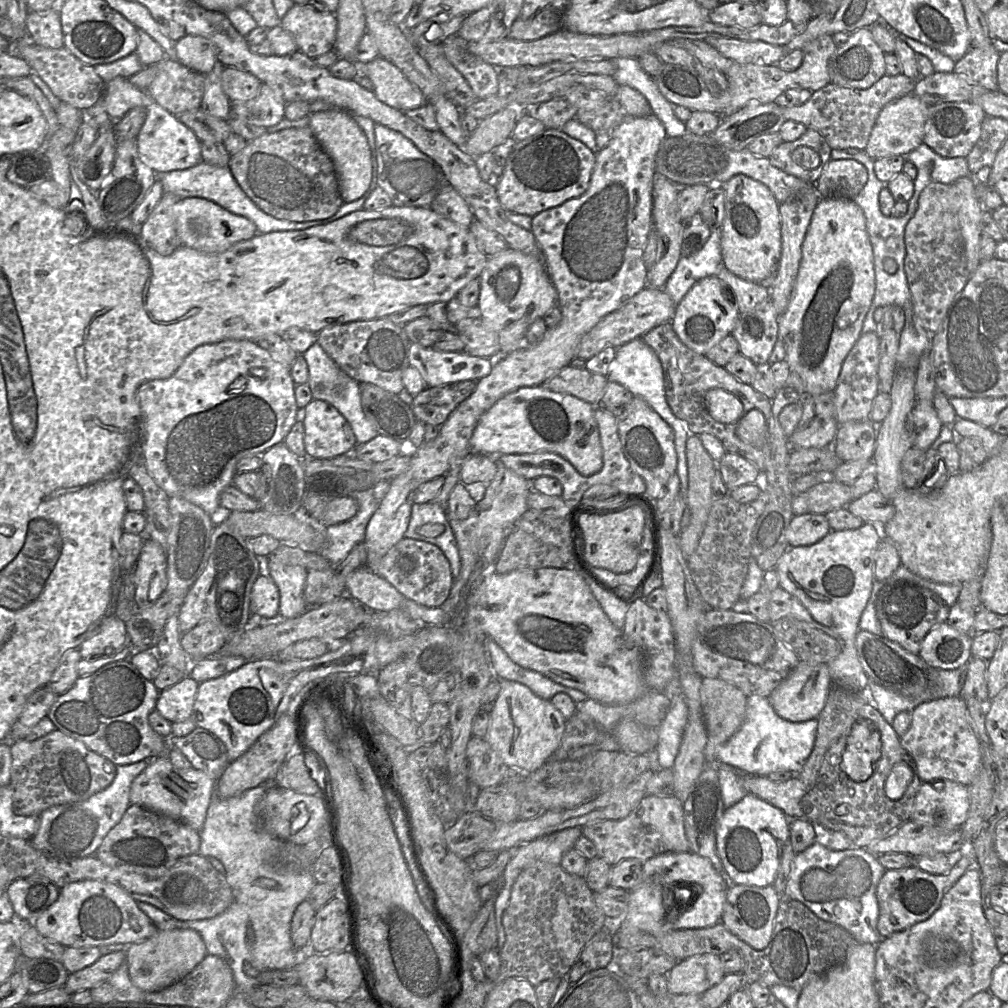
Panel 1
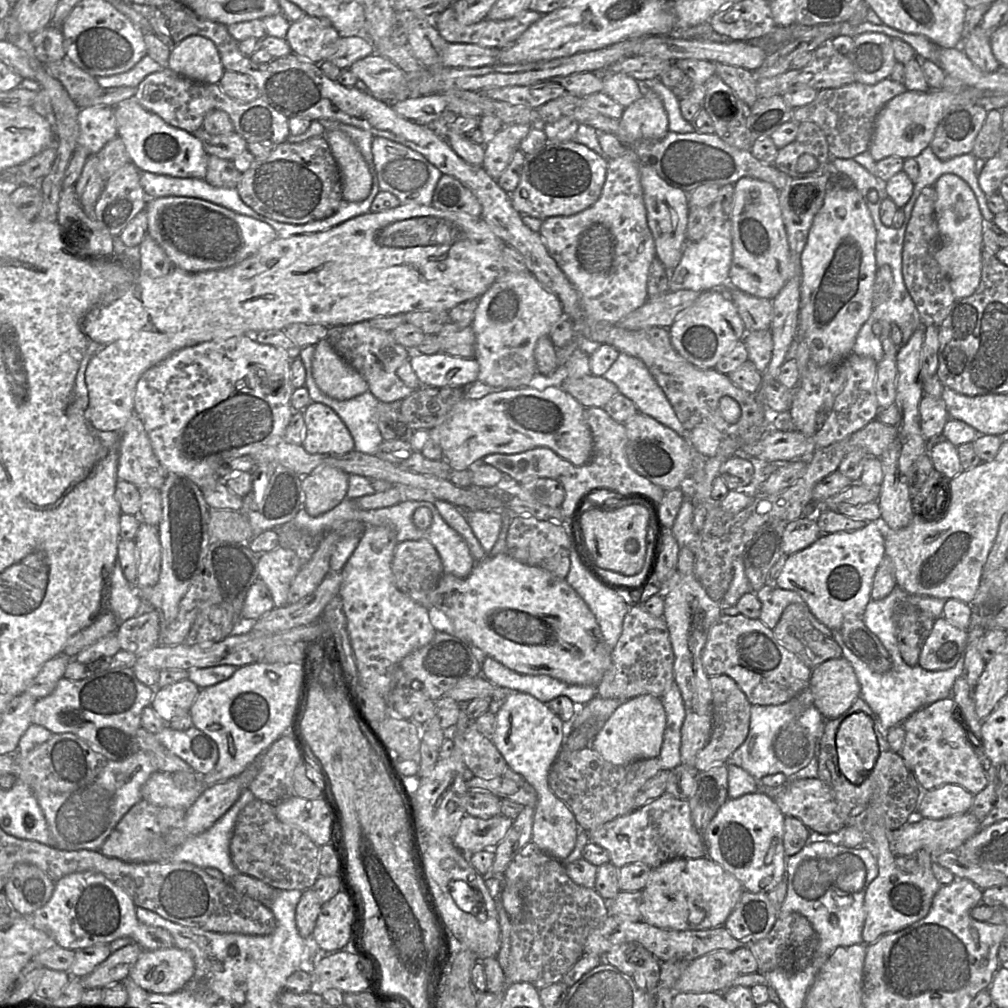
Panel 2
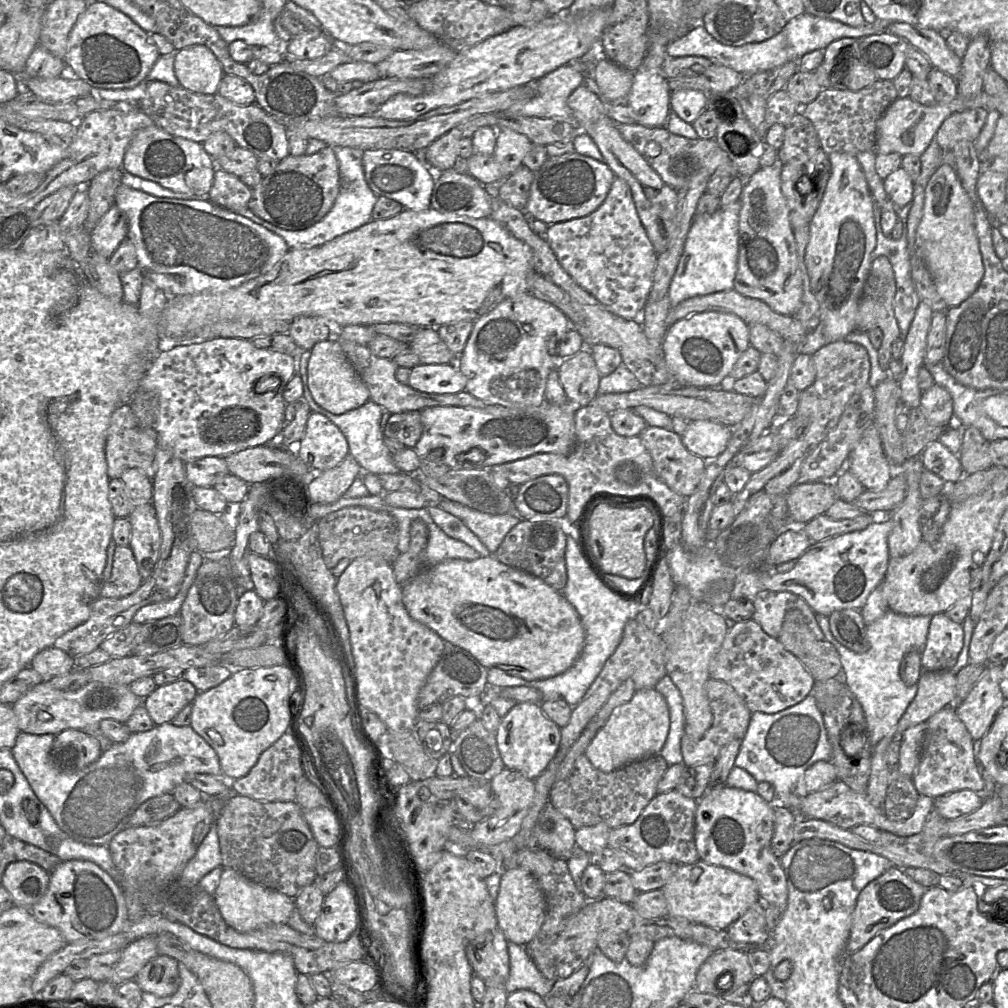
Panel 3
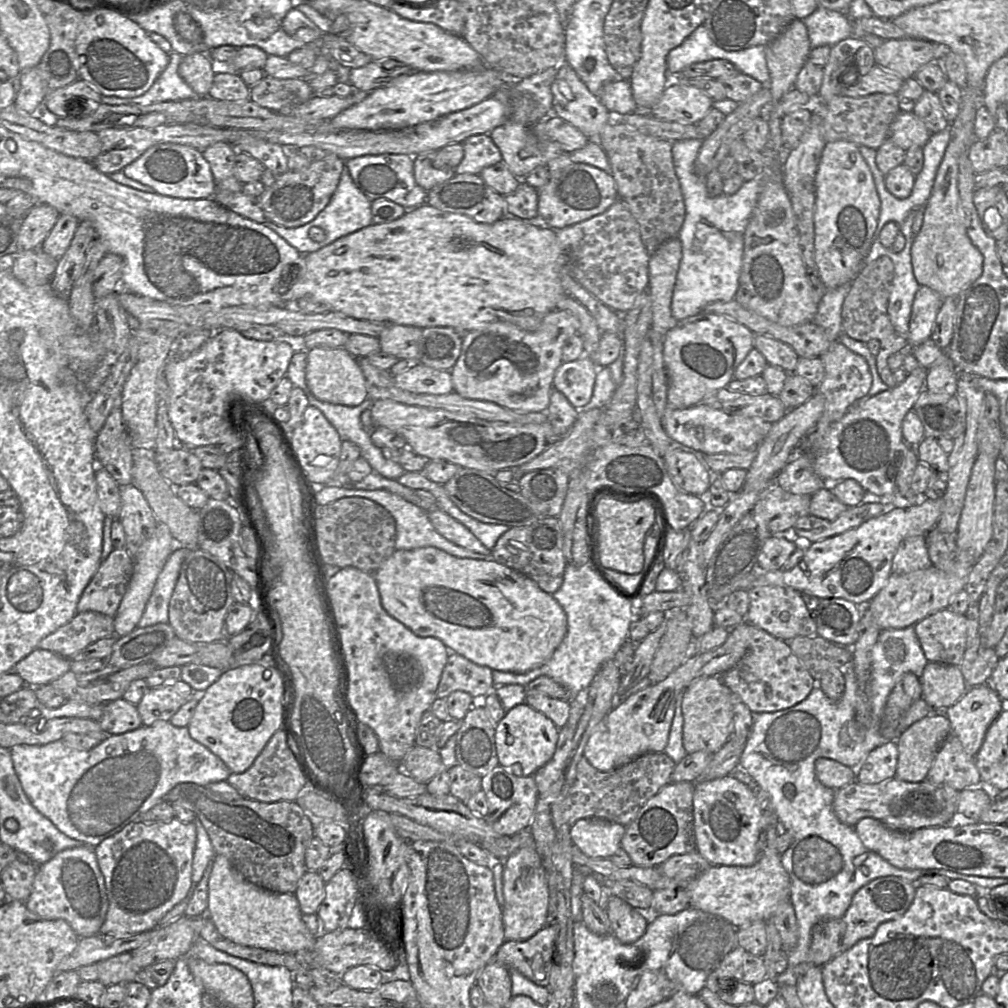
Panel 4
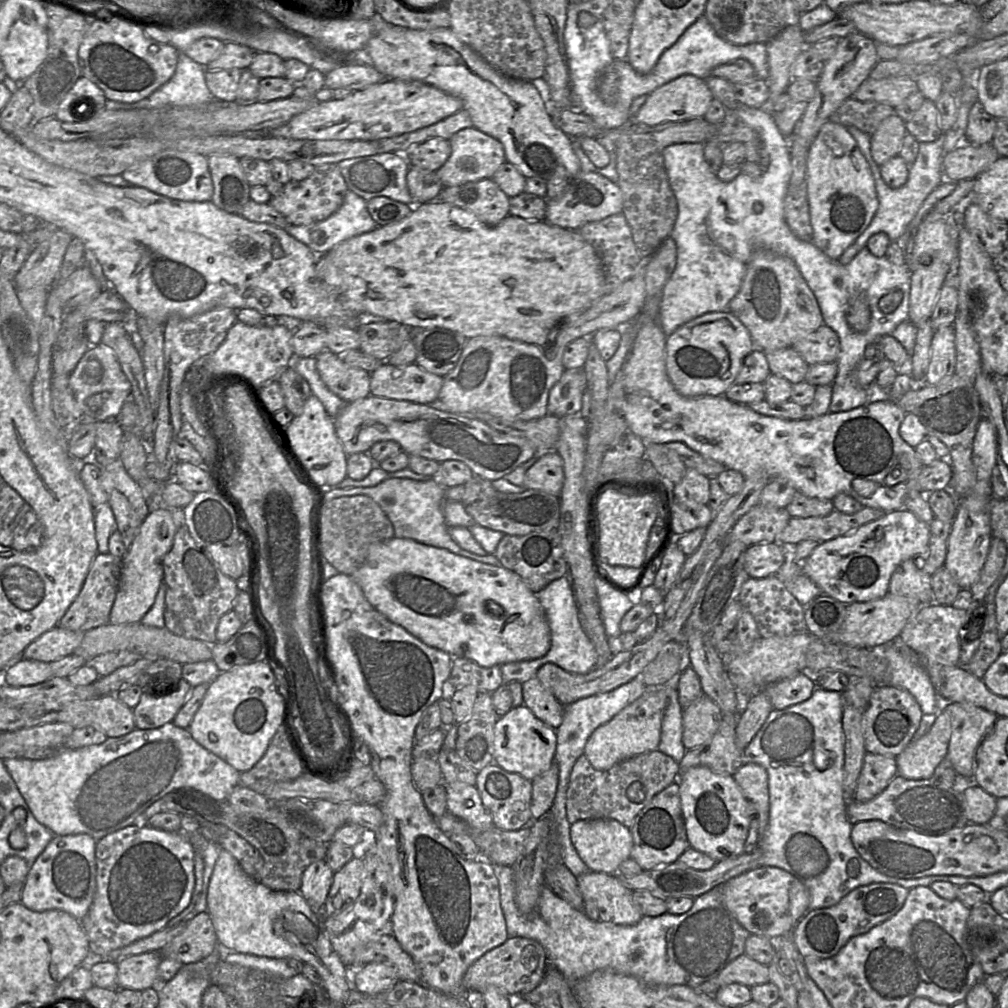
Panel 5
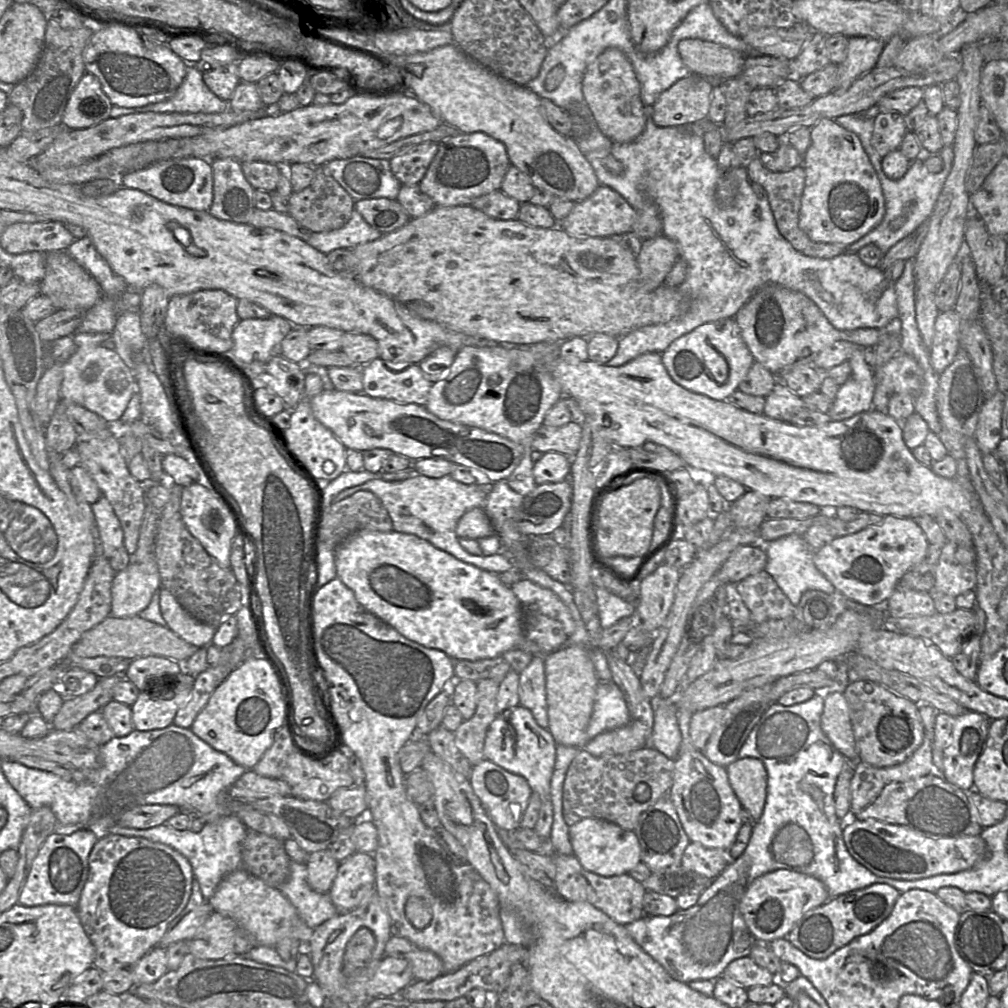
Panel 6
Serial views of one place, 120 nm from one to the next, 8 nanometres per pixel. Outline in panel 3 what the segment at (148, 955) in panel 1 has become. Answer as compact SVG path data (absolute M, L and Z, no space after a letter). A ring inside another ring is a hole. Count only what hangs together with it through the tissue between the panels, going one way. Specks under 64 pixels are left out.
M158 954L138 972L134 980L143 992L159 997L170 996L180 986L178 964L176 959Z

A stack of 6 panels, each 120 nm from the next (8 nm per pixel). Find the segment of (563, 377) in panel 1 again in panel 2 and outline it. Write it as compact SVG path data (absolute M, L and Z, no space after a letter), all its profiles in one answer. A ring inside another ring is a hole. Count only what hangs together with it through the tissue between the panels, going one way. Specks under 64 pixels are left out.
M593 374L582 378L566 377L560 386L572 395L584 408L603 408L620 391L604 376Z

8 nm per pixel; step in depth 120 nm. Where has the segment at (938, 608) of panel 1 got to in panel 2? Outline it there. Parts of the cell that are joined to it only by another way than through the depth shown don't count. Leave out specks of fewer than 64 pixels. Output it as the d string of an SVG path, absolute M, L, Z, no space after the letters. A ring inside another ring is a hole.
M900 605L895 613L898 647L903 661L910 667L919 663L919 656L935 619L913 605Z

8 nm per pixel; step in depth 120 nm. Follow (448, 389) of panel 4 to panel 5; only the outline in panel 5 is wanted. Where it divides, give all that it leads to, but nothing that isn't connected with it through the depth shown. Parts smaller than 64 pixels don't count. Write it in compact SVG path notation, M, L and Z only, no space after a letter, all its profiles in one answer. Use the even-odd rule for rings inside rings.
M383 362L370 372L370 393L377 397L431 404L438 399L443 377L427 372L417 363L394 367Z

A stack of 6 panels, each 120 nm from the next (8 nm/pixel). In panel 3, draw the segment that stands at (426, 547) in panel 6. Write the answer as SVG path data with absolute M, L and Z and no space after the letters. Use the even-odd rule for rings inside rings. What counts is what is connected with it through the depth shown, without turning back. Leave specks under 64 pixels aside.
M493 555L475 560L447 559L421 570L402 586L402 600L411 618L435 631L445 642L472 654L486 668L498 668L526 680L556 676L581 654L585 630L579 614L562 592L542 579L508 566Z

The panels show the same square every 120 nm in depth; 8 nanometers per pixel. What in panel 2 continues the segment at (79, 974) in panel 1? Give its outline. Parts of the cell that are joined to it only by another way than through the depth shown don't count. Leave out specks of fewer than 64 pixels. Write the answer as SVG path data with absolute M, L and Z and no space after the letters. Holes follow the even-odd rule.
M137 943L126 945L99 964L91 973L79 978L85 989L105 988L122 982L130 974L143 949Z

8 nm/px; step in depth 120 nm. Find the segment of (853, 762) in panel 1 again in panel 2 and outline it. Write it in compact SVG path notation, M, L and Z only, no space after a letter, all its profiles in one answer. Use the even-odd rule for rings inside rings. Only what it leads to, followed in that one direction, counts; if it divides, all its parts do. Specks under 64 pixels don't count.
M857 712L840 724L836 733L836 753L841 773L854 785L862 784L873 772L879 758L874 721Z

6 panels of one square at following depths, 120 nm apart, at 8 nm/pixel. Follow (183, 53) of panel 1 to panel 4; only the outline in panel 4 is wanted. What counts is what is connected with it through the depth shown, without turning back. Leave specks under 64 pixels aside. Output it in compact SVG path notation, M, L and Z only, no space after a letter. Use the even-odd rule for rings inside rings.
M193 53L183 56L178 67L180 77L198 97L208 96L215 73L215 64L207 53Z

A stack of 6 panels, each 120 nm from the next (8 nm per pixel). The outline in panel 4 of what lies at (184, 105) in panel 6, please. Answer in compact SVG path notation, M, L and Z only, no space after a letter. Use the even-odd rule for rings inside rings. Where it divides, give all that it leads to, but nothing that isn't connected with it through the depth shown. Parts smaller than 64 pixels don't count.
M175 51L169 53L169 63L159 75L151 88L141 96L133 98L119 98L102 96L101 103L108 105L141 104L151 105L159 102L194 99L198 96L180 77L179 64L183 56Z

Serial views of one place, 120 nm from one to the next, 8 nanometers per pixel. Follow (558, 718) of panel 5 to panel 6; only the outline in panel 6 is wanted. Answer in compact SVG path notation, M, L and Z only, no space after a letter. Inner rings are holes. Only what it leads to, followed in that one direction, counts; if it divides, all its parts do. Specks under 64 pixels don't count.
M534 655L529 665L520 673L519 703L529 709L542 728L548 728L544 656Z

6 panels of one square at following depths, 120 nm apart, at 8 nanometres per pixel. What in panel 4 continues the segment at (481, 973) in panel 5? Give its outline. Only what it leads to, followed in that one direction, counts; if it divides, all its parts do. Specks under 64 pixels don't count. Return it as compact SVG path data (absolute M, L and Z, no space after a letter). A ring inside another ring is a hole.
M557 923L546 924L527 940L505 941L493 960L509 970L516 969L537 985L547 987L557 936Z

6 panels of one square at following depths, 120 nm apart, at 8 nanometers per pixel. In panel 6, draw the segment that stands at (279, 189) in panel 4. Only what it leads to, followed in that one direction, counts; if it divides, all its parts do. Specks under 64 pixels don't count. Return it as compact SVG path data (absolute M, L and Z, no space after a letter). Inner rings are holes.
M324 165L314 167L315 175L308 187L288 197L288 214L312 232L327 232L344 226L354 210L355 200L326 171Z

